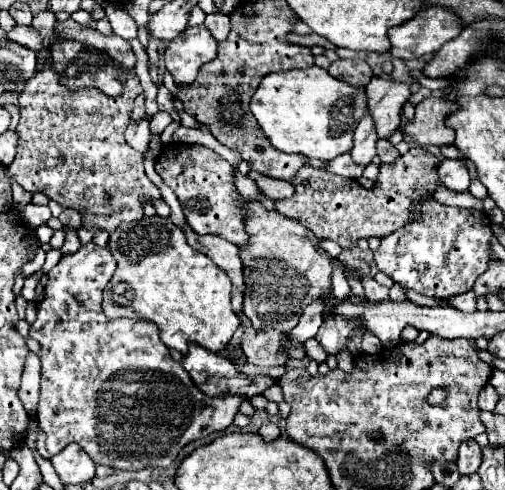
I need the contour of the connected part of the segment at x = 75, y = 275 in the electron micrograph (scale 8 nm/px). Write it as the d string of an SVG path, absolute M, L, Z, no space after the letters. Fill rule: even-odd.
M89 242L87 246L81 246L75 254L67 254L59 260L59 264L49 272L49 282L45 286L45 298L37 304L37 320L31 324L31 332L29 336L35 338L41 344L41 352L39 352L39 360L41 360L41 398L39 398L39 406L37 406L37 420L41 424L41 428L47 434L47 450L49 454L57 454L59 450L63 450L67 444L77 442L91 458L95 464L105 464L111 468L121 468L121 470L141 470L141 468L167 468L175 456L177 456L177 442L183 448L185 444L189 444L191 440L199 440L209 436L211 432L221 432L225 430L235 414L237 408L241 406L241 402L251 400L245 396L237 396L237 394L221 394L221 396L207 396L203 394L193 380L189 378L189 374L185 372L185 368L173 360L169 356L169 348L161 342L159 338L159 330L157 326L153 326L151 322L145 320L133 320L133 318L121 318L121 320L109 320L102 310L103 290L111 280L115 272L115 258L111 256L111 252L107 248L99 248L93 242Z

